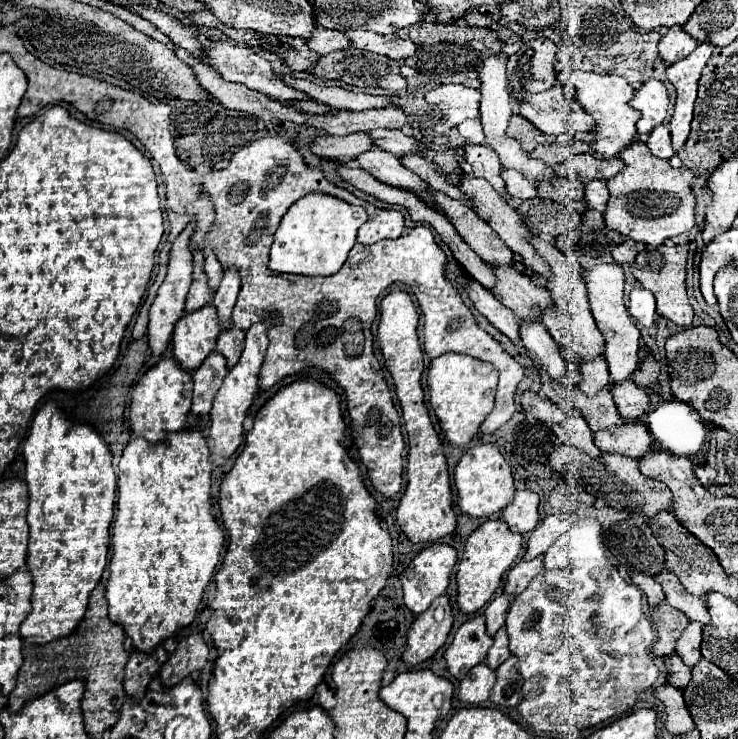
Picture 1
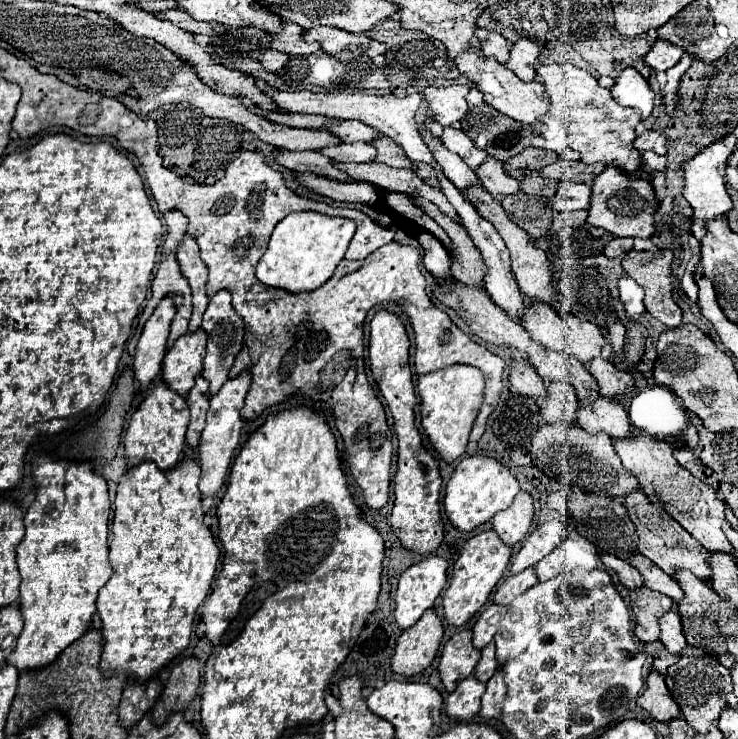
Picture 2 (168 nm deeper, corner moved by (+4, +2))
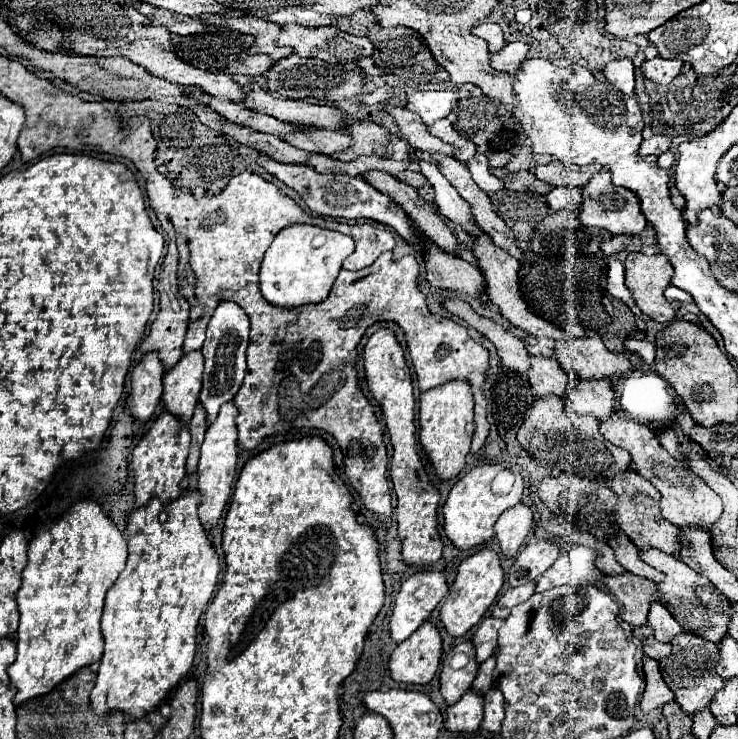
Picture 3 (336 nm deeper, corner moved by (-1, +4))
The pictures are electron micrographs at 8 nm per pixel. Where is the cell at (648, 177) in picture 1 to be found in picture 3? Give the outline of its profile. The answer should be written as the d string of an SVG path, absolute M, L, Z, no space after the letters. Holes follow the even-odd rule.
M603 169L601 173L593 175L591 181L583 187L583 203L581 203L581 215L579 215L583 225L591 225L591 227L601 227L607 229L613 235L639 235L641 231L647 229L647 219L643 217L639 199L635 197L635 193L611 185L611 173L607 169Z

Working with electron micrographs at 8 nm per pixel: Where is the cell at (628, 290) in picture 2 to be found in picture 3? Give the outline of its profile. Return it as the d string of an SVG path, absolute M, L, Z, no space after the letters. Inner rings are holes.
M611 259L611 261L609 261L607 291L609 291L615 299L623 301L625 305L633 305L633 301L635 301L635 299L631 297L631 291L629 291L627 285L625 285L625 267L623 267L623 263L617 261L617 259Z

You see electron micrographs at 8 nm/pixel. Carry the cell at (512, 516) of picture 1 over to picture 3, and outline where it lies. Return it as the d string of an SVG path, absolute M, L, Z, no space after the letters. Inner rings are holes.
M525 503L507 509L495 523L495 537L505 557L515 557L533 527L533 511Z

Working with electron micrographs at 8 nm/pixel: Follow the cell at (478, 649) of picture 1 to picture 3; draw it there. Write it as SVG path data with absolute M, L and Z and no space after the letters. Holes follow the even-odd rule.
M473 641L455 645L443 659L441 668L441 695L449 705L457 703L471 687L479 663L475 661Z

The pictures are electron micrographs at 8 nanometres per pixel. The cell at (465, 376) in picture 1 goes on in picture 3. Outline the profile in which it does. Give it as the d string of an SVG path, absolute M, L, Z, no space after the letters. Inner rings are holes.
M449 381L419 397L419 441L441 479L453 479L465 467L465 457L473 437L473 393L467 381Z

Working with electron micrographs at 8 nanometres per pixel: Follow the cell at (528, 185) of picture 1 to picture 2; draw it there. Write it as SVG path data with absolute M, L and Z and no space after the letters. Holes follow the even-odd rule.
M490 157L474 173L480 179L482 187L490 195L508 195L508 193L516 193L518 191L518 183L504 173L504 167L498 161L494 161Z

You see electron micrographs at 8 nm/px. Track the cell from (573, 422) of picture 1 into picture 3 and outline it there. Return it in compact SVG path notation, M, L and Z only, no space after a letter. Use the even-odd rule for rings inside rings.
M531 357L529 383L537 397L557 395L565 399L567 393L573 389L567 371L559 365L557 359L551 357Z

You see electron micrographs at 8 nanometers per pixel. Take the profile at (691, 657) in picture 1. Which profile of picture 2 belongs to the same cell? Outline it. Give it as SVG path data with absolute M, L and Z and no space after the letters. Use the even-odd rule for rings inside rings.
M674 609L666 611L658 619L658 623L660 623L660 641L664 643L664 647L670 653L678 655L682 651L682 647L686 645L686 639L682 635L682 621L680 621L678 611L674 611Z

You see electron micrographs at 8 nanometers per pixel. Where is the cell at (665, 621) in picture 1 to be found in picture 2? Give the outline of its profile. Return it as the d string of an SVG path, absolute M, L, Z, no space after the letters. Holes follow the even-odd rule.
M648 587L630 591L630 609L634 613L634 635L642 643L658 641L658 615L670 611L674 601L662 593L654 593Z

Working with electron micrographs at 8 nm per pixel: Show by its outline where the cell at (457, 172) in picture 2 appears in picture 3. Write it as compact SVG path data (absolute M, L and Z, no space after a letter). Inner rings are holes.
M387 107L389 113L393 113L393 117L399 123L399 135L413 147L413 149L423 149L423 151L435 151L435 153L443 153L443 155L453 155L453 145L447 145L443 141L439 141L437 137L433 137L431 133L427 133L427 125L423 125L423 121L419 121L417 113L411 113L409 109L403 107Z

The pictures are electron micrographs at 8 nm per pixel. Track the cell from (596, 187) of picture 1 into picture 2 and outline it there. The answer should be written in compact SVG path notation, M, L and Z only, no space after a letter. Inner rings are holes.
M560 183L556 191L556 211L576 211L576 209L588 209L590 205L590 185L582 183Z

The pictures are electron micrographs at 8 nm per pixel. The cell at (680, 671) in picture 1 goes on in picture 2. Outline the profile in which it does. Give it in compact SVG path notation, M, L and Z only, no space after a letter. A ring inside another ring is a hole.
M660 641L646 643L646 645L644 645L644 649L646 649L646 653L648 653L648 655L652 655L652 657L654 657L654 669L656 669L658 673L662 673L662 675L666 675L666 669L668 669L672 663L676 663L676 661L678 661L678 657L674 657L672 653L668 653L668 651L666 651L666 647L662 647L662 643L660 643Z

